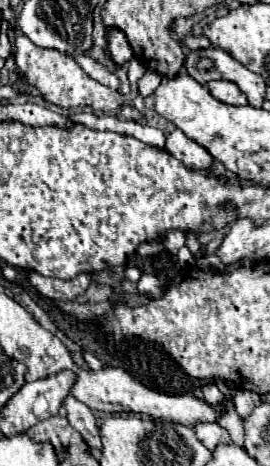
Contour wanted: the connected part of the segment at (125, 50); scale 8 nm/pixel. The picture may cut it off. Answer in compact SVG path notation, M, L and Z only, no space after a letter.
M108 28L106 40L108 40L108 54L110 54L110 60L112 60L114 64L122 66L122 64L126 64L126 62L130 62L130 60L134 58L130 44L128 44L126 36L124 36L120 30Z

